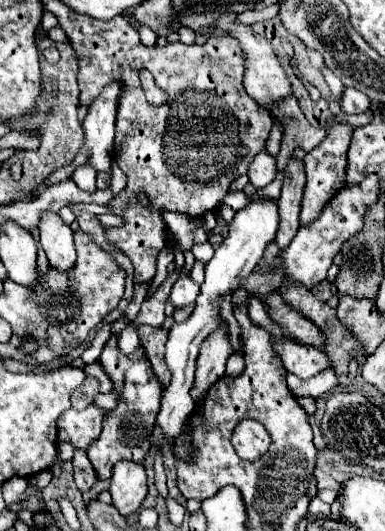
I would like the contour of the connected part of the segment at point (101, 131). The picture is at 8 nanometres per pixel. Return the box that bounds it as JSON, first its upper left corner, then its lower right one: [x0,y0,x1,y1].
[50,82,122,184]

